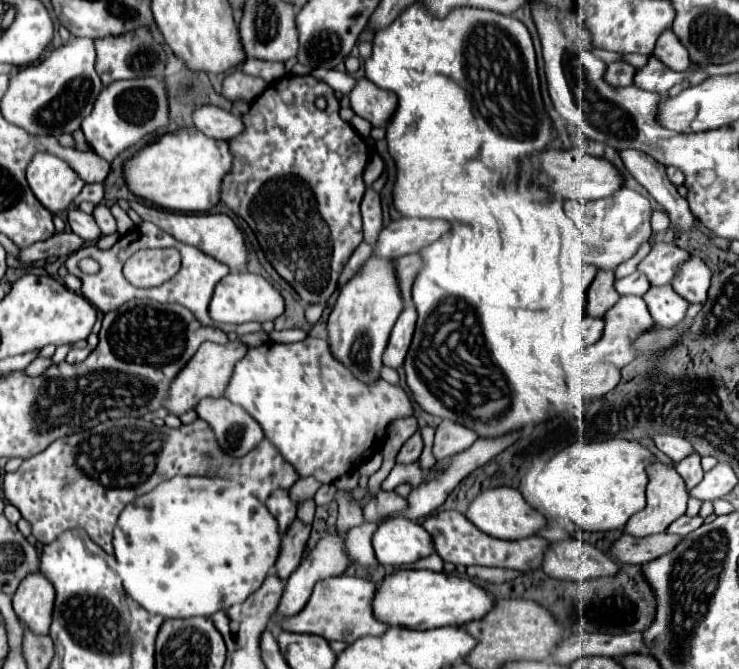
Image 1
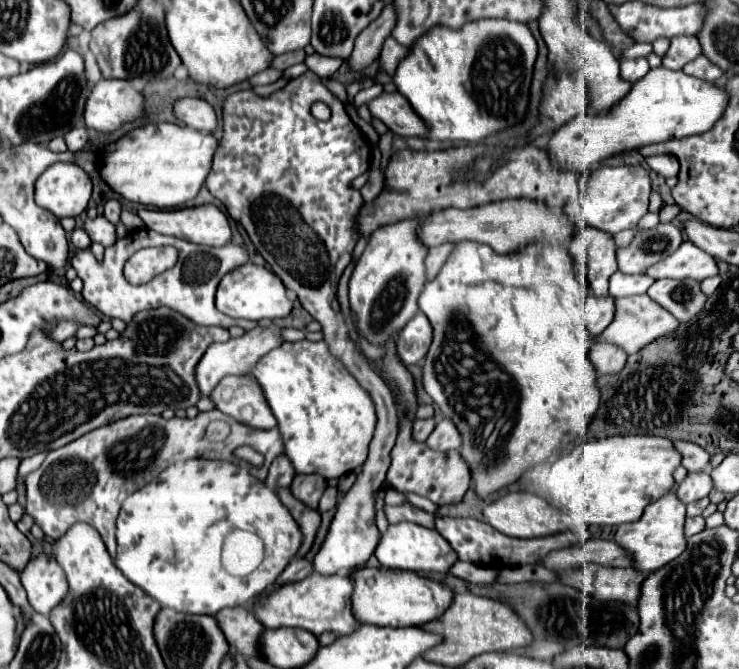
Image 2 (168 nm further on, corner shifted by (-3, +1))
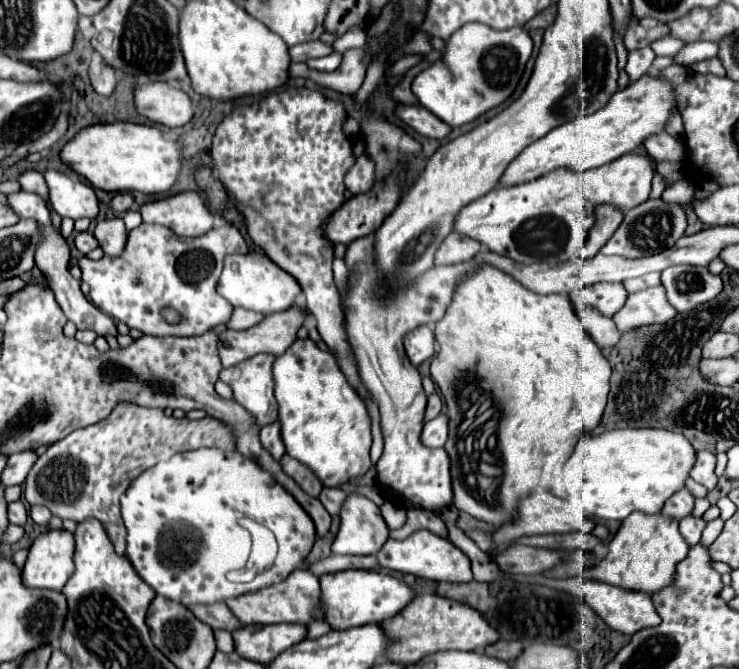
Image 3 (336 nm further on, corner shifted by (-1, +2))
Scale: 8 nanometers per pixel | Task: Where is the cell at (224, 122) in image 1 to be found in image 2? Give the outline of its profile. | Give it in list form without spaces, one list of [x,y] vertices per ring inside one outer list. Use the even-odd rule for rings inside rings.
[[[178,99],[174,103],[174,115],[192,129],[212,131],[216,127],[216,113],[204,99]]]

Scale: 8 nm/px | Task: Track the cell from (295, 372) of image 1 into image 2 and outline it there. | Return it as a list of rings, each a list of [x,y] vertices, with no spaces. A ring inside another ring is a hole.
[[[298,341],[298,343],[284,343],[278,349],[272,349],[252,371],[256,381],[260,383],[264,397],[278,419],[278,429],[284,439],[284,451],[290,457],[296,473],[318,473],[326,479],[342,477],[358,467],[368,457],[368,445],[372,441],[374,425],[376,425],[376,413],[372,399],[368,399],[368,393],[358,385],[358,381],[332,359],[328,353],[328,347],[318,341]]]

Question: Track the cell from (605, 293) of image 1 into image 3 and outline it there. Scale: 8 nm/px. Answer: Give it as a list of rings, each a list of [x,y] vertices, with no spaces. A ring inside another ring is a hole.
[[[596,206],[594,216],[596,216],[596,222],[588,232],[588,240],[576,252],[576,256],[582,260],[596,256],[600,252],[602,244],[606,244],[606,240],[610,240],[610,236],[618,230],[618,224],[622,224],[622,212],[616,208],[610,208],[610,206]]]

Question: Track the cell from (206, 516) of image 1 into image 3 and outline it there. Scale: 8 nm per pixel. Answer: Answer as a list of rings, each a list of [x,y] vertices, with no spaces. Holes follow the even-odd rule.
[[[198,448],[192,452],[182,452],[172,456],[168,462],[158,462],[154,468],[142,472],[126,490],[126,494],[120,500],[120,512],[126,526],[126,558],[134,566],[136,574],[160,596],[166,596],[168,600],[180,602],[184,606],[190,604],[214,604],[224,602],[228,598],[242,596],[246,592],[256,592],[264,586],[276,584],[286,580],[286,576],[304,562],[304,558],[310,554],[312,544],[316,540],[316,530],[310,520],[310,516],[296,504],[296,500],[286,494],[286,490],[266,472],[262,470],[254,460],[242,456],[240,452],[224,452],[218,448]],[[240,518],[250,518],[260,524],[264,524],[268,530],[274,532],[278,540],[278,556],[274,564],[258,574],[248,584],[234,584],[226,580],[226,572],[244,566],[248,558],[248,548],[238,548],[240,540],[246,540],[248,534],[236,524]],[[180,532],[196,532],[200,536],[196,552],[192,554],[162,554],[160,544],[166,534],[180,534]]]

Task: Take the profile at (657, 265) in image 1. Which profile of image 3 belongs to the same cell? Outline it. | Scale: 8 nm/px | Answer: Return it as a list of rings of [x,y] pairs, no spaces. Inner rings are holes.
[[[646,200],[638,208],[632,208],[624,214],[620,228],[614,232],[614,236],[606,242],[606,246],[600,252],[606,256],[622,256],[622,258],[654,256],[658,252],[664,252],[666,248],[672,248],[674,242],[684,234],[684,230],[686,230],[686,214],[680,204]]]

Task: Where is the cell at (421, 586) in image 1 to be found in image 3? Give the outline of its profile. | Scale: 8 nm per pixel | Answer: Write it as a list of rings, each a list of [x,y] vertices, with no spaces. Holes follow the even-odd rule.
[[[342,570],[334,574],[320,576],[322,600],[326,604],[326,622],[334,630],[346,630],[362,624],[382,624],[384,620],[396,616],[410,604],[416,592],[404,582],[384,572],[374,570]]]

